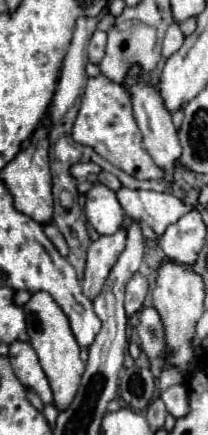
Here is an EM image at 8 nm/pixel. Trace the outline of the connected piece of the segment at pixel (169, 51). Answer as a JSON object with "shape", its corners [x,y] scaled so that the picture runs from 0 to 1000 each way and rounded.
{"shape":[[[832,53],[813,67],[803,67],[803,80],[793,80],[793,94],[784,94],[784,131],[813,131],[832,126],[841,117],[861,117],[870,99],[880,99],[880,76],[861,67],[851,53]]]}

